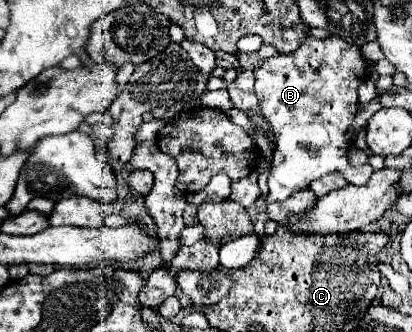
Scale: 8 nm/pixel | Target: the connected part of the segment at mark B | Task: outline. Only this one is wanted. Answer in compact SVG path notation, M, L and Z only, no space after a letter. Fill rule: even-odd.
M309 36L293 54L279 54L255 66L259 108L275 134L267 202L281 202L331 172L343 174L355 186L363 186L369 180L373 174L371 164L353 166L347 160L347 130L359 108L357 88L365 78L367 66L361 50L337 36L325 40Z

